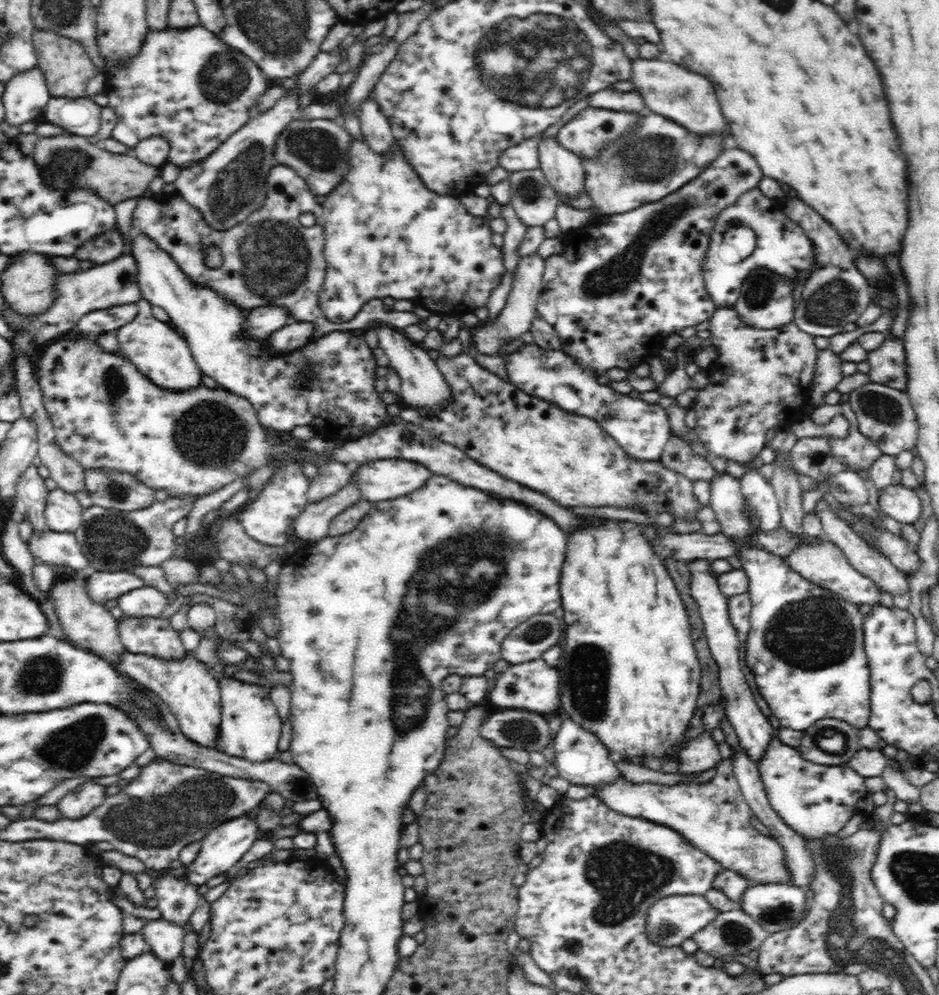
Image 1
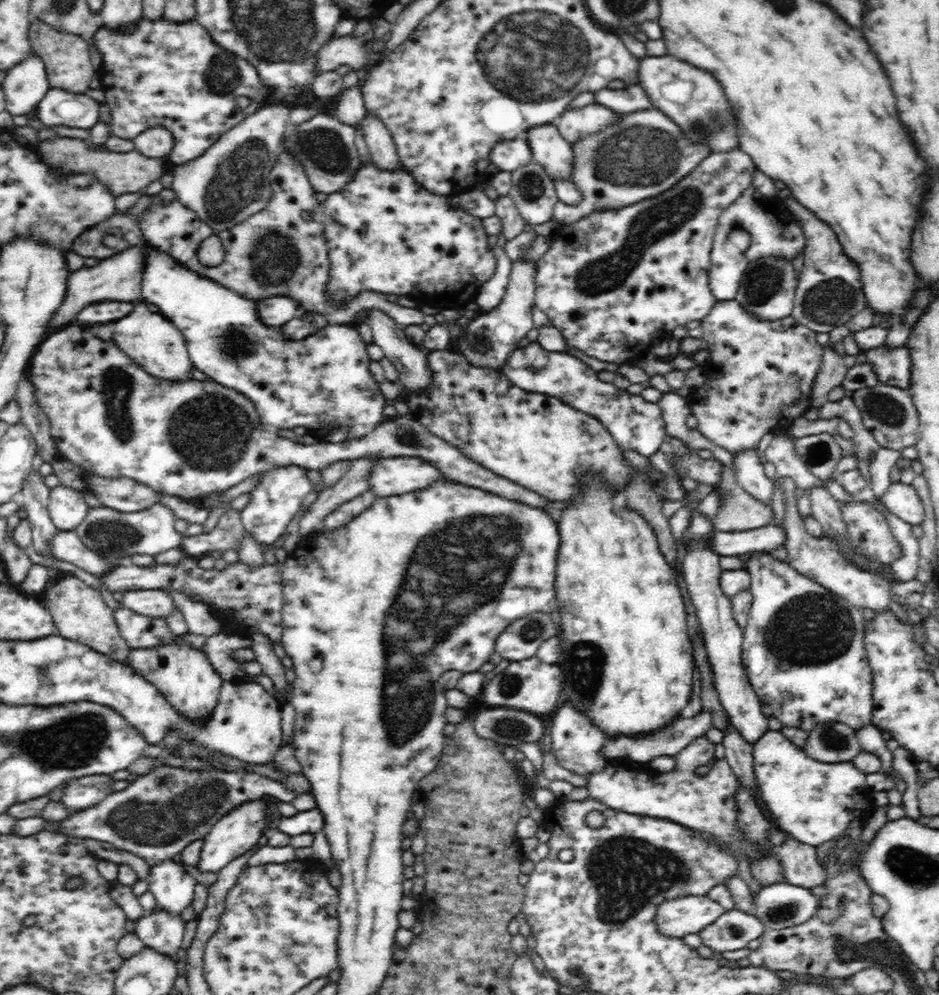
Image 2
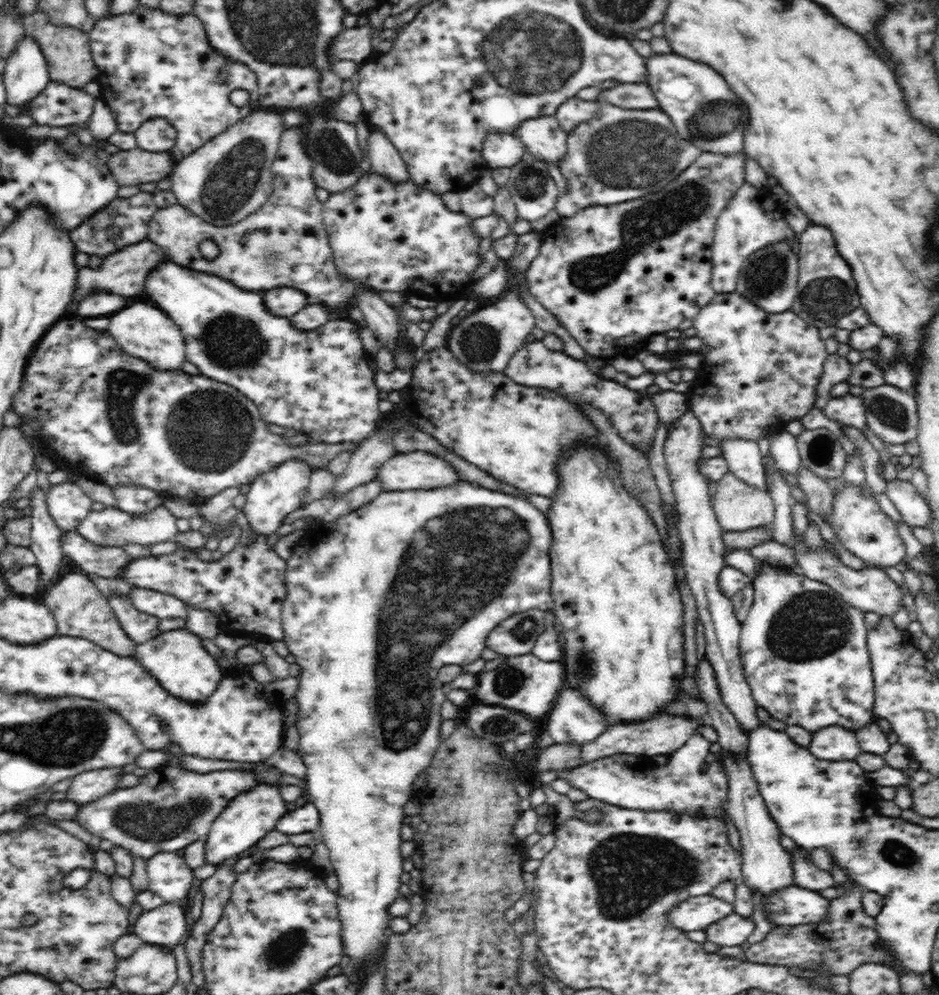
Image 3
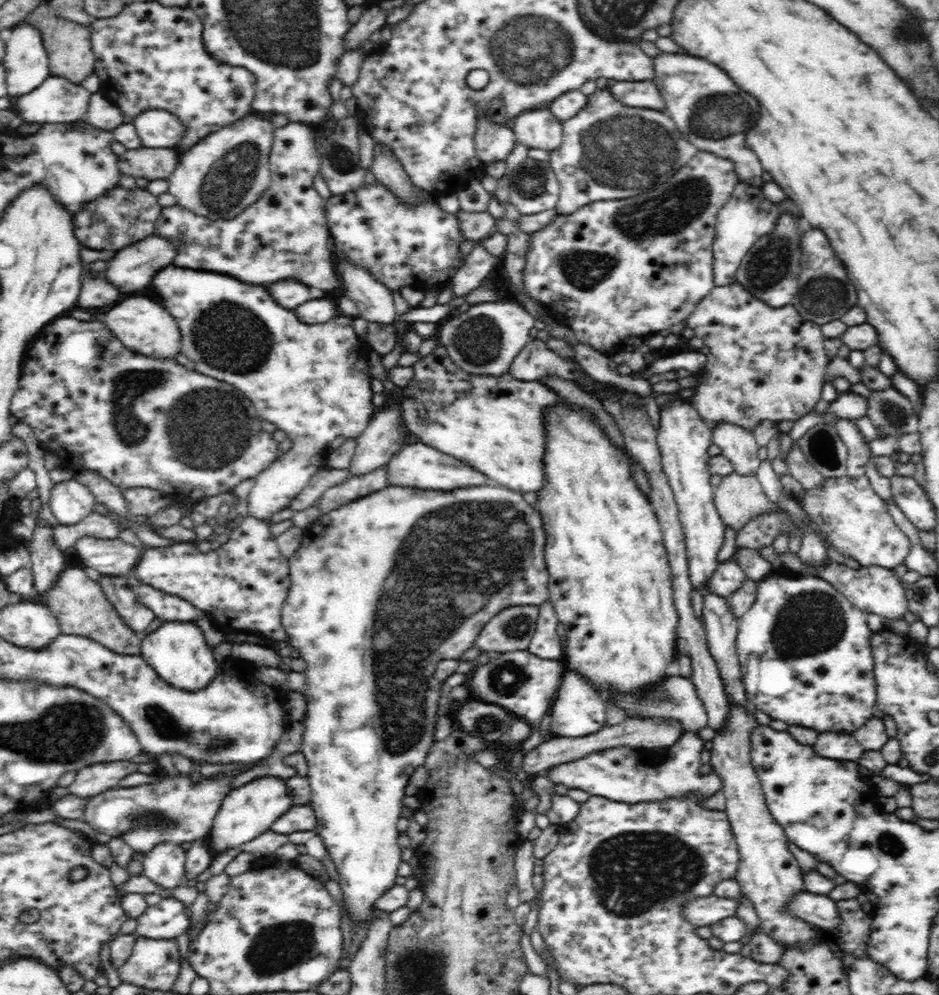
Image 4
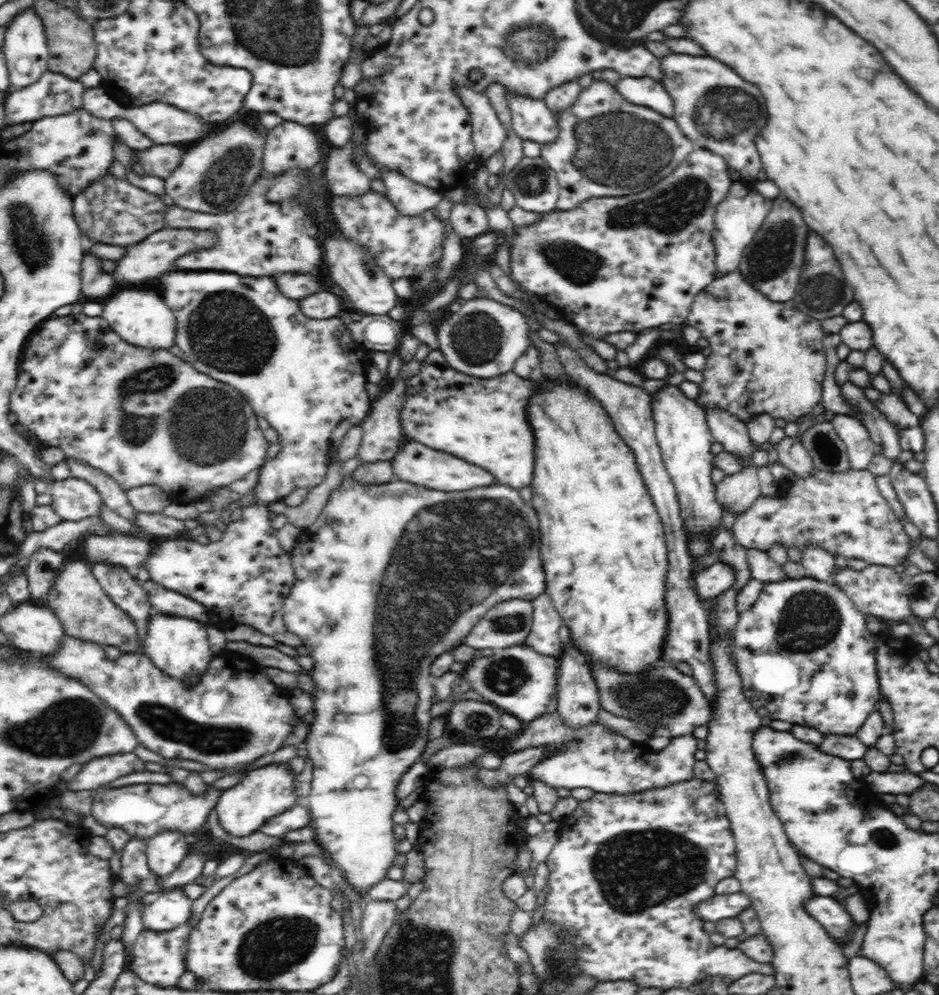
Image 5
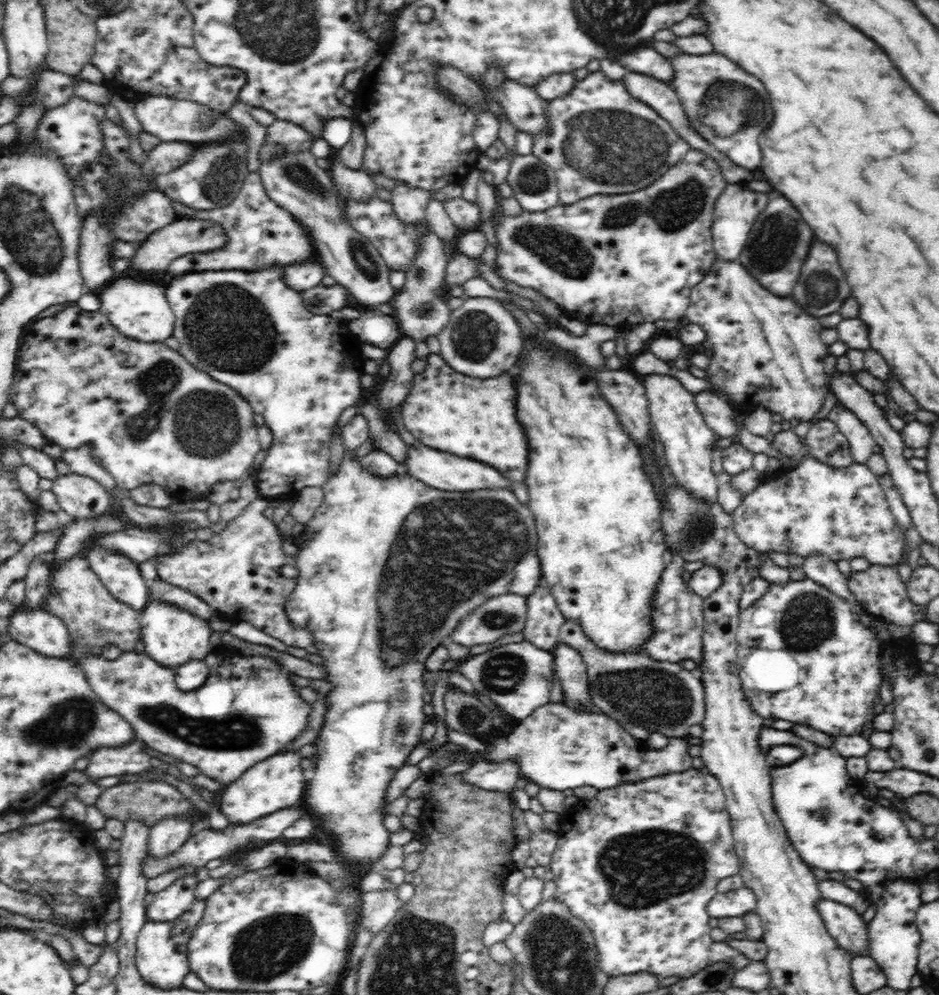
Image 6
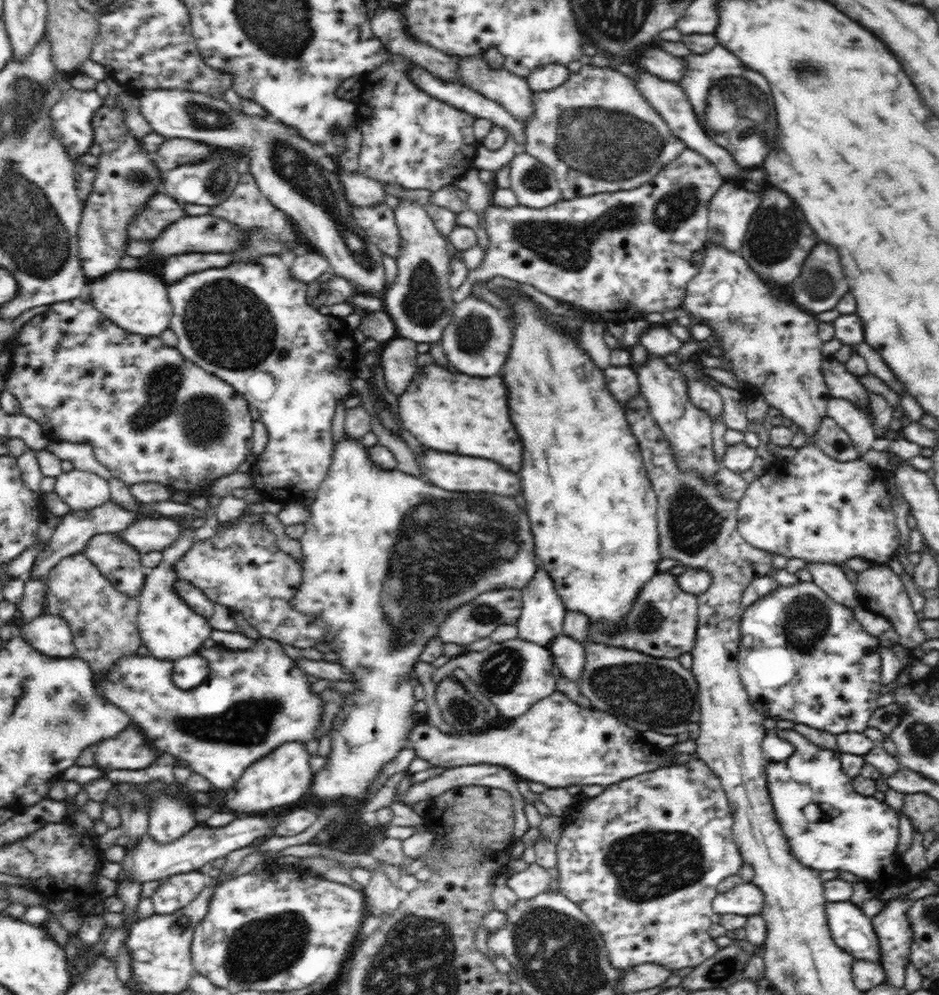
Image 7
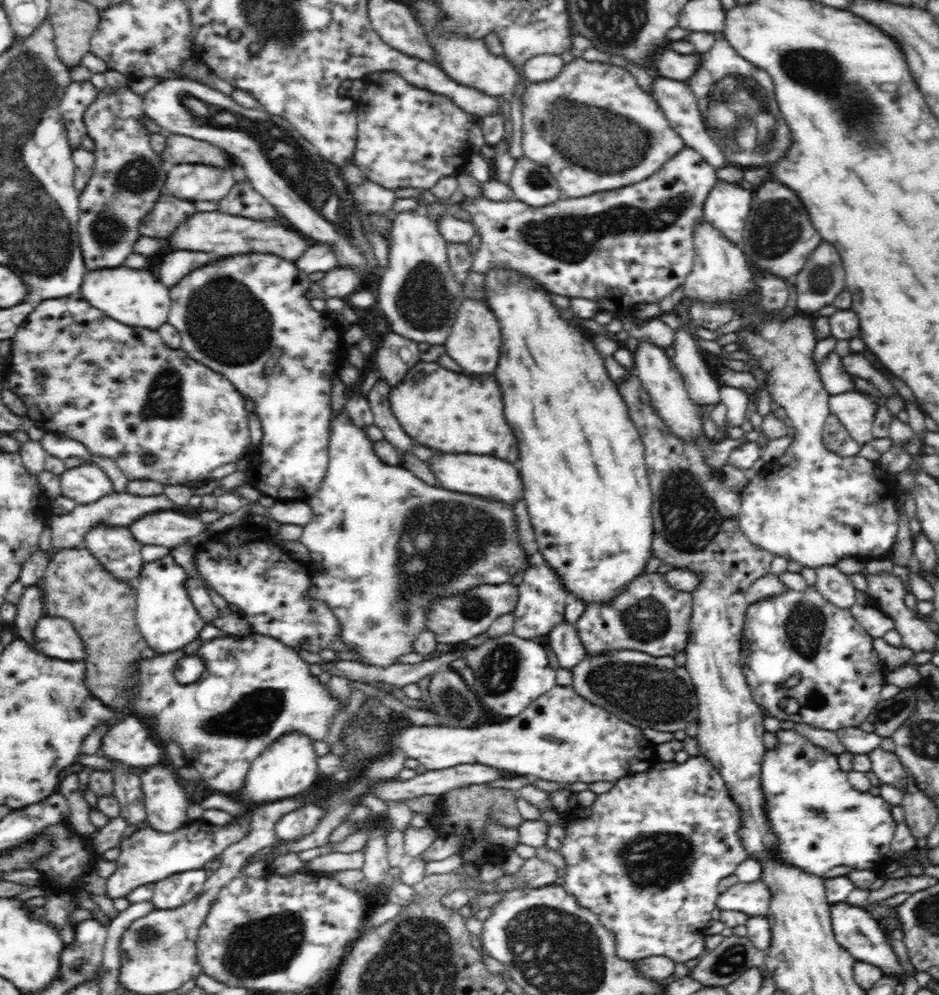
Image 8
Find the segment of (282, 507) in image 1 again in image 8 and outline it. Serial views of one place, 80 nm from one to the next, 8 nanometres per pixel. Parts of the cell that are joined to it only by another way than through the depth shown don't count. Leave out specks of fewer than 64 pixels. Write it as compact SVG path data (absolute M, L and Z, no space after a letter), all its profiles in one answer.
M243 253L238 256L219 257L204 264L202 267L194 269L194 272L186 275L176 286L170 288L170 298L172 301L168 320L181 336L182 349L190 358L201 362L214 372L223 374L234 387L242 394L242 397L250 399L256 405L255 413L262 423L264 432L263 440L259 448L255 451L254 457L249 461L247 472L251 474L250 484L262 495L271 496L276 500L288 501L289 496L293 493L294 500L307 501L320 488L321 482L326 476L329 464L329 448L331 434L331 418L333 416L331 408L331 390L332 375L338 374L341 361L345 358L345 353L339 350L336 353L337 345L342 340L342 331L338 321L332 320L327 314L316 311L310 300L306 298L304 292L308 290L311 282L308 279L308 272L298 270L294 261L283 259L281 256L272 253Z

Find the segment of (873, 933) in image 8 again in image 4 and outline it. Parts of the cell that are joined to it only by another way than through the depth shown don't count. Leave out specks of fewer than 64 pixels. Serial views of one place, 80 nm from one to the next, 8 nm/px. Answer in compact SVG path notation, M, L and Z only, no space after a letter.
M802 891L788 904L788 913L796 919L802 919L820 929L834 930L840 923L836 902L829 896Z

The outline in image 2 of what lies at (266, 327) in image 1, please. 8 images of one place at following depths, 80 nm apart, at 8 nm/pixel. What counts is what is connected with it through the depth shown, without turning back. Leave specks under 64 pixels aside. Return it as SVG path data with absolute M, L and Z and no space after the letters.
M268 298L258 302L258 318L262 324L281 326L288 320L300 318L304 311L299 307L298 299Z

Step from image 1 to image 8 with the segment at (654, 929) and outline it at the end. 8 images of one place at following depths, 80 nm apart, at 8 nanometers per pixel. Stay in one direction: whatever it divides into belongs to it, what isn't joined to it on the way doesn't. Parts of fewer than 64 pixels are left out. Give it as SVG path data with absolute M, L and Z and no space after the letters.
M738 882L729 890L719 894L716 907L720 911L735 911L746 914L749 918L764 916L770 910L772 895L766 884L755 882Z

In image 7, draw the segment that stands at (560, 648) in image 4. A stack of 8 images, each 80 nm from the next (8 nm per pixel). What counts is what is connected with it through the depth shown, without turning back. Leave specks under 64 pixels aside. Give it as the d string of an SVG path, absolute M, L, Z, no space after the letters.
M536 557L536 574L532 576L532 580L522 588L522 612L516 620L519 631L519 637L522 640L535 642L543 647L549 646L550 642L560 636L563 631L564 618L566 614L565 606L558 596L554 588L554 581L548 576L544 570L543 564Z

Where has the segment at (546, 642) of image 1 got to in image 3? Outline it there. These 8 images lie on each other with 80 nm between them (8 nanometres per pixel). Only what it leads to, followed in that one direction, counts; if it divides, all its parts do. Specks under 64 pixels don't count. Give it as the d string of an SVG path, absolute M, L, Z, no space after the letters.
M530 608L502 620L486 638L486 647L503 656L522 656L532 648L546 628L546 611Z

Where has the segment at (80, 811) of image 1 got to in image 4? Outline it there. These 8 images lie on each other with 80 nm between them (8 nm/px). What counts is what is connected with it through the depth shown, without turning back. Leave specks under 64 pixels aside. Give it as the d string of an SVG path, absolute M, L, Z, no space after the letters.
M130 760L98 762L78 770L68 792L80 798L92 798L106 790L116 789L118 782L128 774L137 772L138 764Z

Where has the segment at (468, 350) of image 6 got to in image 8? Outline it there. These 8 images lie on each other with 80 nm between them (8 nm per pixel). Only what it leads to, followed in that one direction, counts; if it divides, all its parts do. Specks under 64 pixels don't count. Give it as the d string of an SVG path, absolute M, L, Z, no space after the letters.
M464 299L457 312L455 323L450 329L448 338L444 342L445 354L450 356L458 366L472 374L494 374L498 360L500 360L500 346L502 346L502 332L496 324L494 314L486 308L486 303L472 302Z

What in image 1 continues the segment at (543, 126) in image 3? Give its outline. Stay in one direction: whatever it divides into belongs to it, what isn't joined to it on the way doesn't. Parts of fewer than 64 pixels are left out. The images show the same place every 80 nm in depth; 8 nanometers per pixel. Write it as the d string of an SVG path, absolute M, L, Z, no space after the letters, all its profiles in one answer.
M546 137L538 144L538 159L558 197L578 197L586 192L582 159L562 148L554 137Z

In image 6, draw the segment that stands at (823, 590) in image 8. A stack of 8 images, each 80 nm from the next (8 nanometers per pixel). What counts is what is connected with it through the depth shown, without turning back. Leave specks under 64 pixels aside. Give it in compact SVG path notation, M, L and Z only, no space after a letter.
M810 555L804 559L802 567L806 578L814 580L819 585L828 587L831 593L846 599L848 602L856 602L855 596L848 588L847 578L837 568L836 563L832 559L822 555Z

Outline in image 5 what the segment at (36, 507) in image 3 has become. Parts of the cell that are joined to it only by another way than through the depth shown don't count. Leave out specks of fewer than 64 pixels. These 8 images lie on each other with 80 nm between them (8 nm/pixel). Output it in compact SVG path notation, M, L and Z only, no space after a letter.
M48 547L35 550L24 568L28 577L30 597L44 598L50 592L54 578L66 561L66 556L62 552Z

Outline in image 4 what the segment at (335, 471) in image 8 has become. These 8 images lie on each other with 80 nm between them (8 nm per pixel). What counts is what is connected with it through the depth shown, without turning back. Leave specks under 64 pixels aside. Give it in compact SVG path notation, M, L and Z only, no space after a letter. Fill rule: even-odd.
M386 486L378 492L368 496L358 497L334 508L328 514L318 517L306 535L306 542L295 554L289 558L290 588L282 606L281 623L287 632L287 643L306 662L304 671L306 690L306 712L301 720L304 730L301 749L308 764L308 780L311 790L310 807L314 809L316 818L316 832L322 836L331 860L333 870L339 875L340 890L344 895L346 912L353 924L368 924L373 920L373 911L377 901L391 890L398 877L400 866L401 846L398 842L400 831L396 827L404 788L418 766L424 765L424 760L432 750L434 740L434 726L438 718L438 700L442 696L440 682L434 676L434 668L440 660L460 660L466 650L474 646L480 630L504 608L510 606L540 606L549 600L549 574L544 560L546 534L542 517L536 506L530 506L525 501L523 493L512 492L508 488L492 488L492 486L478 486L478 488L456 488L456 490L424 490L406 486ZM402 610L408 610L408 618L402 620L402 626L396 630L396 616L402 616Z

